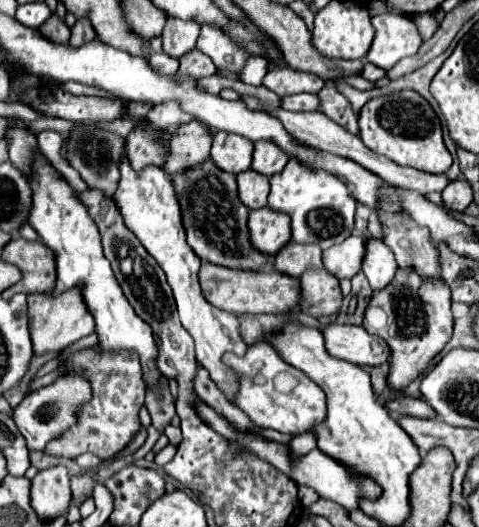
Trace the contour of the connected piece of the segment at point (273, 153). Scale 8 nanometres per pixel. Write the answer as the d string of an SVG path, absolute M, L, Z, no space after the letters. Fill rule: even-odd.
M258 141L254 143L254 161L252 161L252 169L272 177L274 173L282 171L284 165L288 163L288 155L286 151L282 151L278 145L274 145L274 141Z

